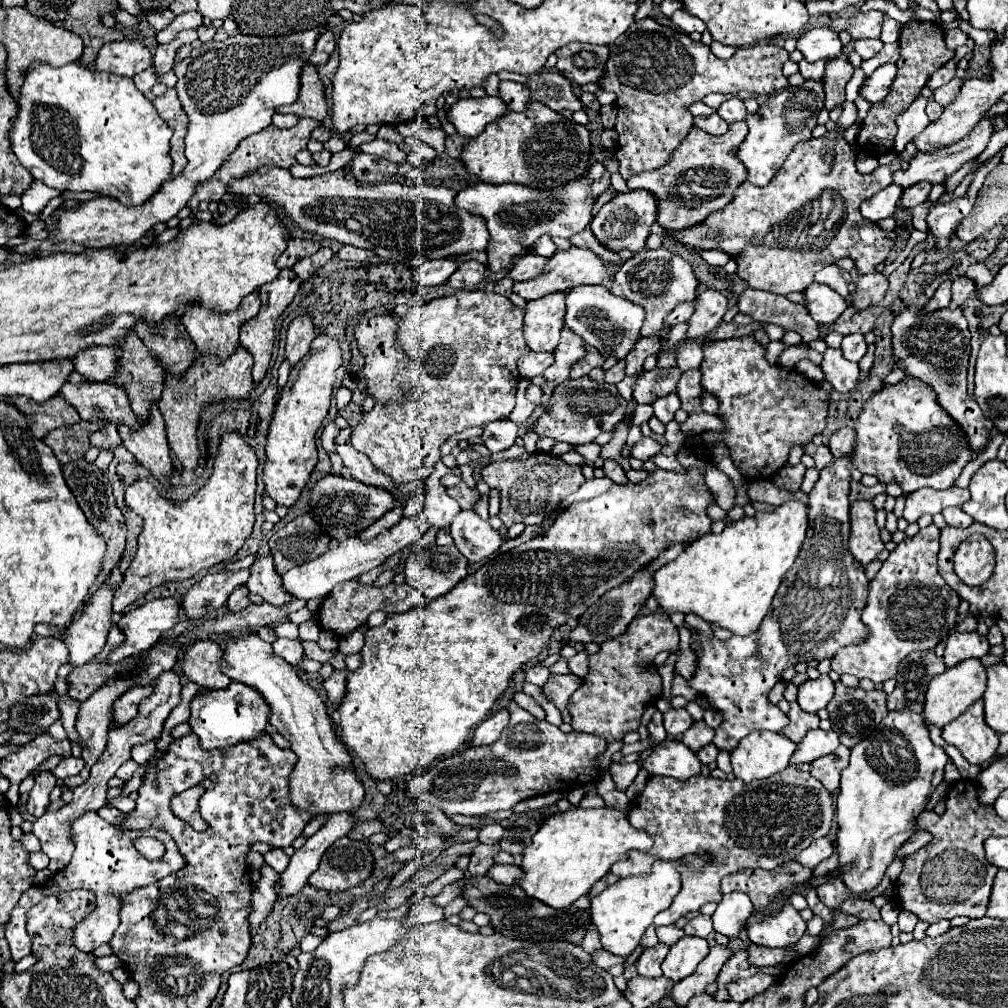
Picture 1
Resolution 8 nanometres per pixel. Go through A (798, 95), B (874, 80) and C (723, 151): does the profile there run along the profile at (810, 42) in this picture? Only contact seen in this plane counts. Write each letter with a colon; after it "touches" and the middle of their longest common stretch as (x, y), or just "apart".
A: apart
B: apart
C: apart

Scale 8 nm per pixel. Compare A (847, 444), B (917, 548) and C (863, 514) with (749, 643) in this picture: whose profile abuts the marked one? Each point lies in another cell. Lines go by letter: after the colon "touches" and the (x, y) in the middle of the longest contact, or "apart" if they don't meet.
A: touches (841, 456)
B: touches (862, 622)
C: touches (848, 539)

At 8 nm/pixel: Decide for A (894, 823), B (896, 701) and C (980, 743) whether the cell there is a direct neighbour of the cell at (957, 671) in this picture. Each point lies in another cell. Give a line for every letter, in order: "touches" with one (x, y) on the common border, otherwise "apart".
A: touches (924, 721)
B: touches (927, 688)
C: touches (962, 713)

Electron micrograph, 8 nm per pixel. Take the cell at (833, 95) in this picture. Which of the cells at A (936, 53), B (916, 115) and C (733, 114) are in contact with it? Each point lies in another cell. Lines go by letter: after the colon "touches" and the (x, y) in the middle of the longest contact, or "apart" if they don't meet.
A: apart
B: apart
C: apart

